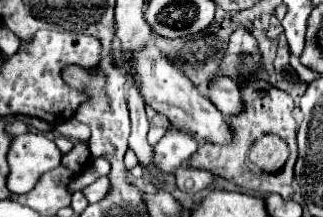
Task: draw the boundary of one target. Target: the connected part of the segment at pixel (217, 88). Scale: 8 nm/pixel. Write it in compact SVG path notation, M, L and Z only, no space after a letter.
M215 79L209 83L209 99L219 107L219 111L225 117L233 117L239 115L245 105L243 105L243 97L239 93L239 85L235 85L231 79Z

